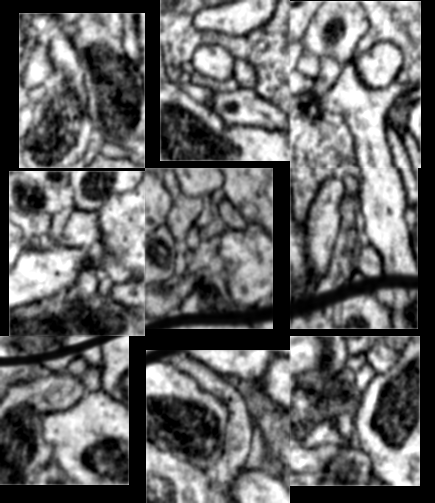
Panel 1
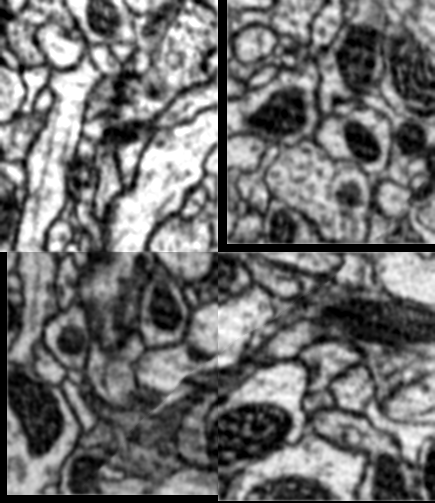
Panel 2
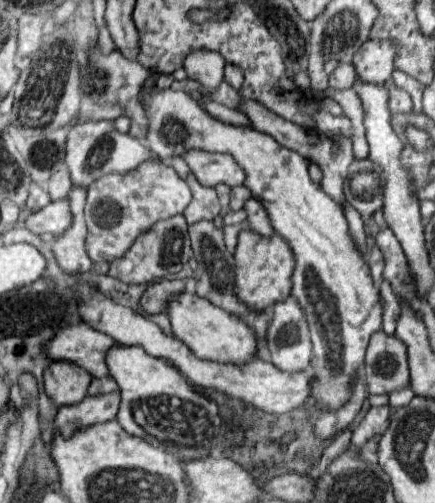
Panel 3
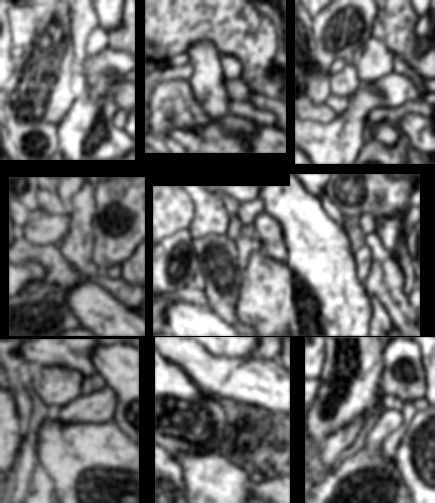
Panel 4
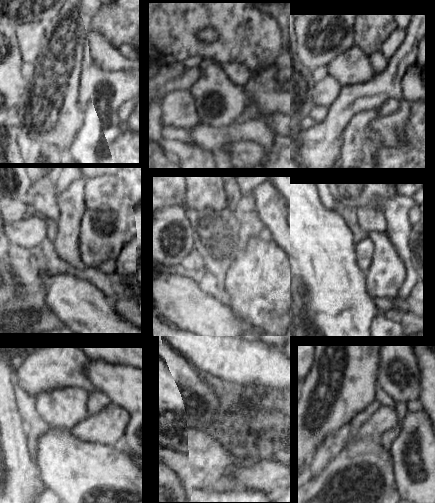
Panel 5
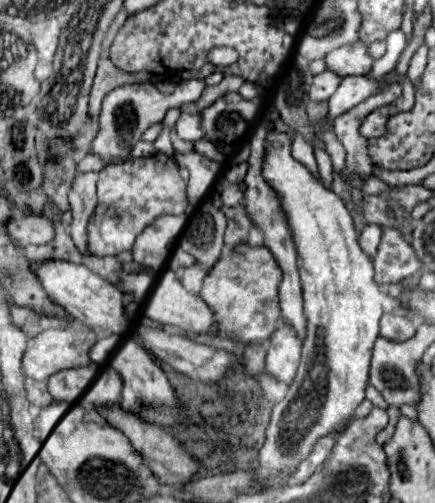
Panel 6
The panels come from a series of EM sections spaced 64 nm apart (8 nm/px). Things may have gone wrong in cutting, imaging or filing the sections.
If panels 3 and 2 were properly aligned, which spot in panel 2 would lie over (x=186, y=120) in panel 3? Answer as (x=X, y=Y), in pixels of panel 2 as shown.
(x=268, y=101)

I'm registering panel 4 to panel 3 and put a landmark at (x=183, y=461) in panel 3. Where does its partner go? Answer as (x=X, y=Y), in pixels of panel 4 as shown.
(x=192, y=462)

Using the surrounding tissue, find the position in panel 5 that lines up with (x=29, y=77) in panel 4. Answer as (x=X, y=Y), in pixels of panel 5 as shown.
(x=36, y=94)

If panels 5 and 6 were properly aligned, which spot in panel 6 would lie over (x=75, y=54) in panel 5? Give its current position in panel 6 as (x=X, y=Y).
(x=88, y=53)

